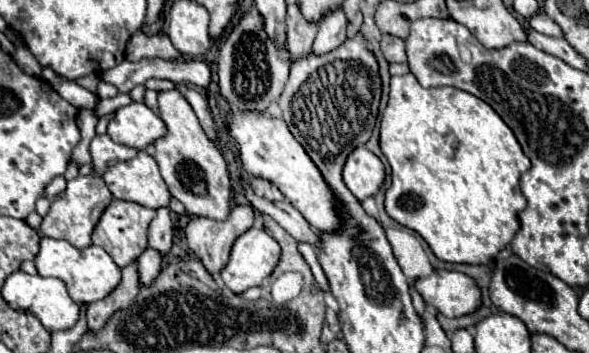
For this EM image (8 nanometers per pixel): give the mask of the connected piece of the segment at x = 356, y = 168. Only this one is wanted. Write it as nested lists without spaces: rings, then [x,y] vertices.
[[[358,146],[344,166],[344,184],[362,202],[374,196],[384,182],[384,164],[366,146]]]

